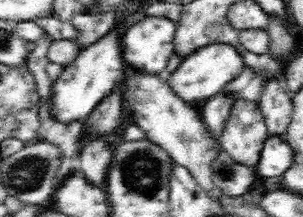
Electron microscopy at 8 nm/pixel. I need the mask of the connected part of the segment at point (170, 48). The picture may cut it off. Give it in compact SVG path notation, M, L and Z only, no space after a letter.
M147 16L122 32L122 62L132 73L158 76L175 52L176 24L166 17Z

